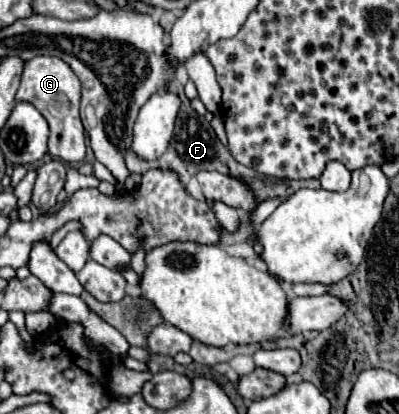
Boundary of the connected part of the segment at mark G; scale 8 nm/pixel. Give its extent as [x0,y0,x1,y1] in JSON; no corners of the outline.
[17,57,86,163]

